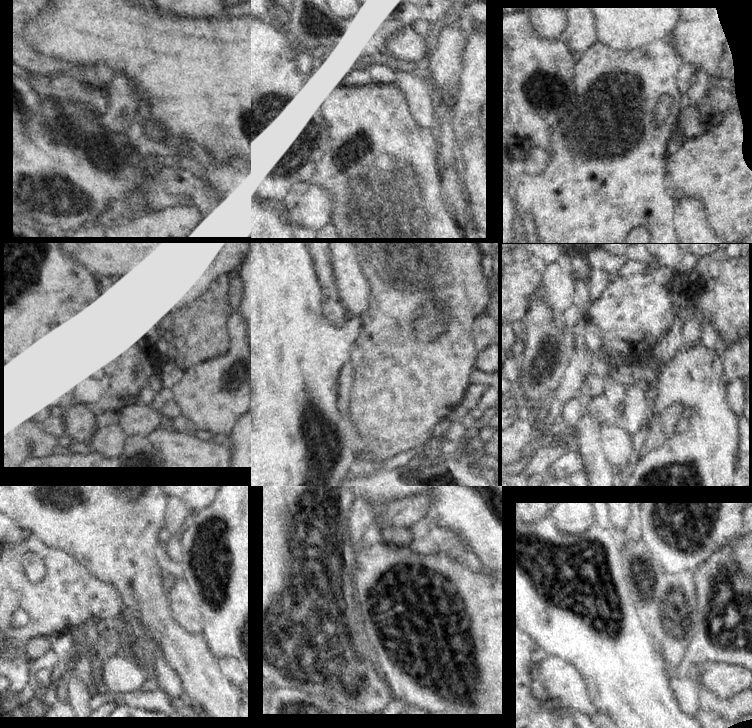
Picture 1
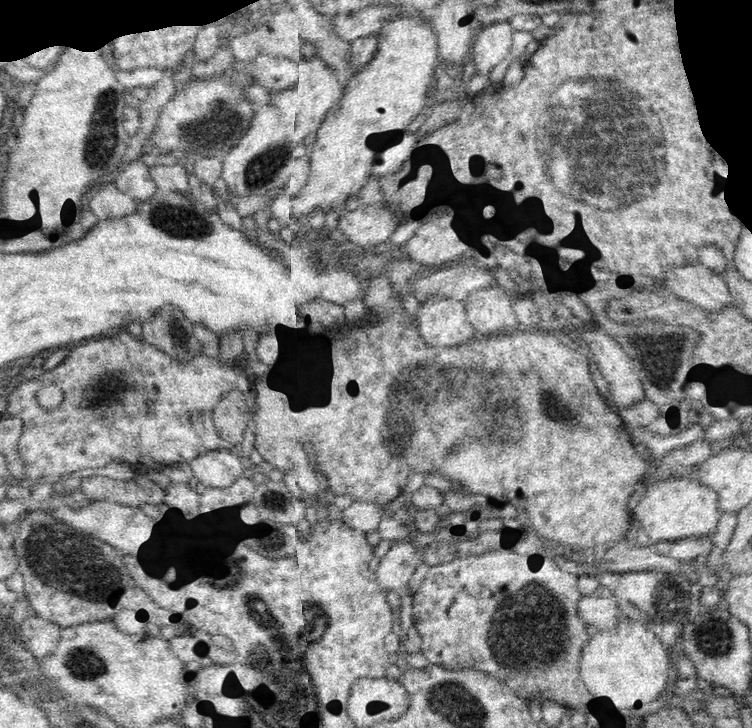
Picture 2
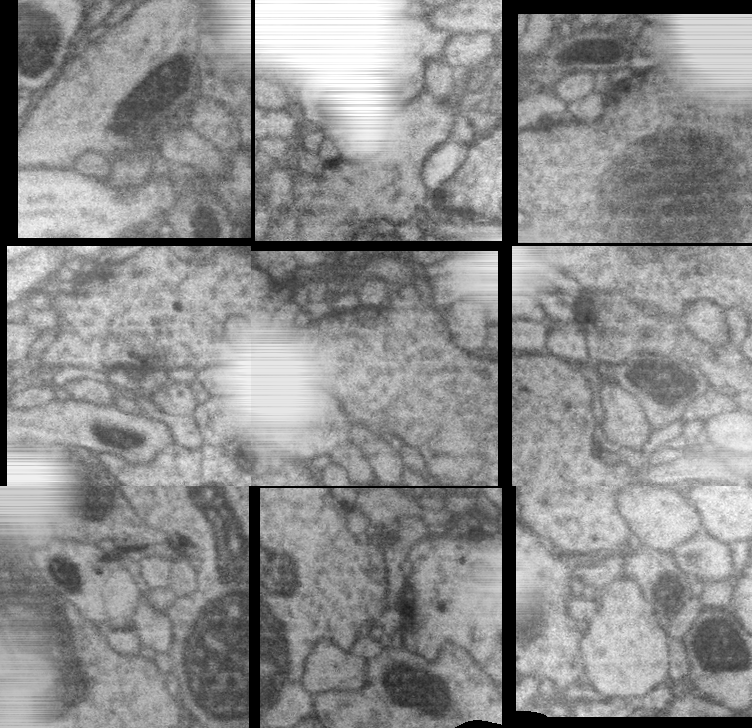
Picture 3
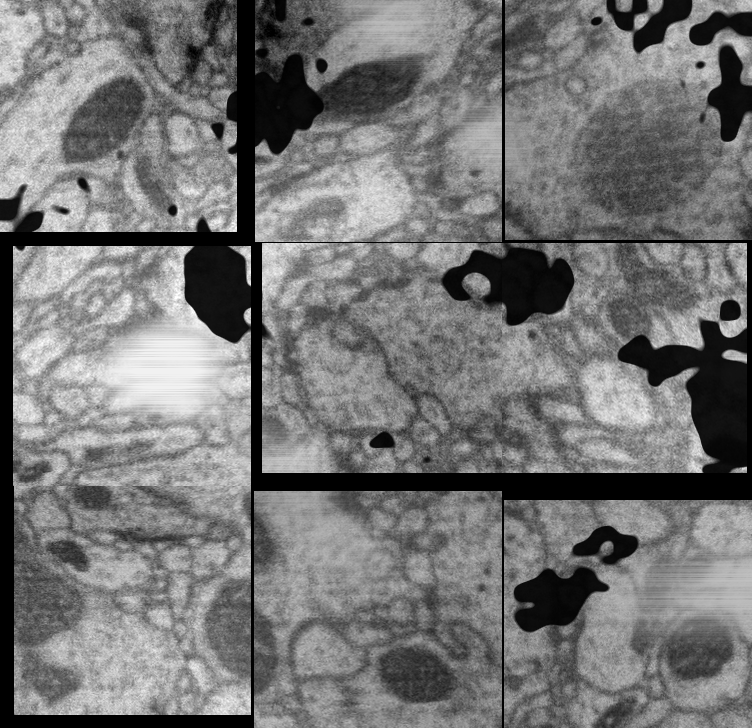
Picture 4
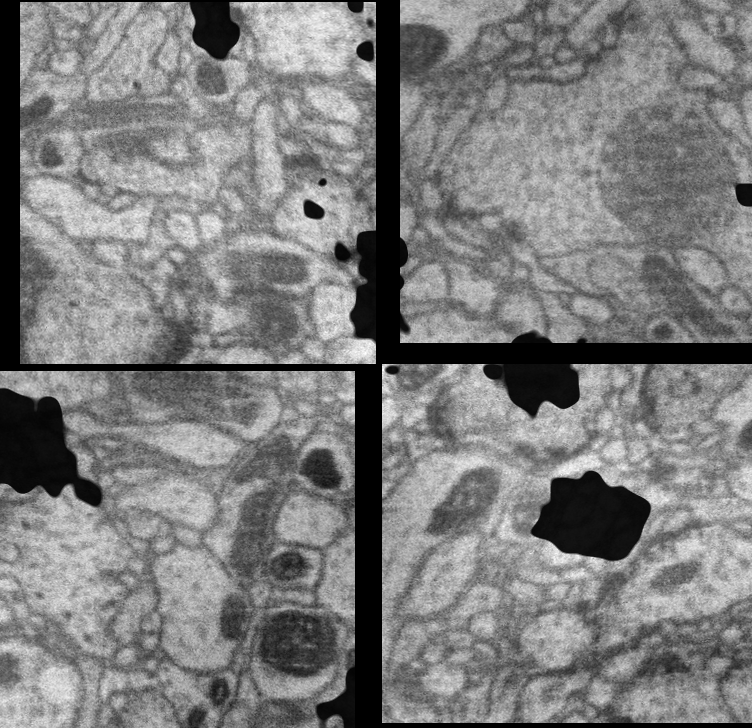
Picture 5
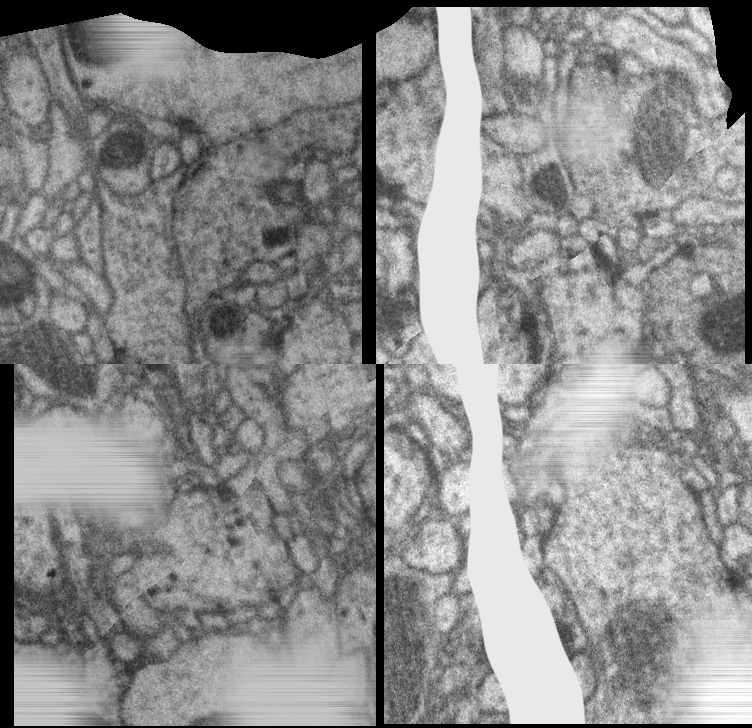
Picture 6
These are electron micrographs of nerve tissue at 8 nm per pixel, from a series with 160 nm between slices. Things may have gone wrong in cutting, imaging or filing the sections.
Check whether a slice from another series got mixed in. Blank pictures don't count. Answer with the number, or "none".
none

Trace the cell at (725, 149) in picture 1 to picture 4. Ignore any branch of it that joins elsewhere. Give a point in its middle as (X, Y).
(438, 708)

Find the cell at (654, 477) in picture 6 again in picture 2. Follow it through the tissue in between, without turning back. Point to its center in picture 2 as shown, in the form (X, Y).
(600, 157)

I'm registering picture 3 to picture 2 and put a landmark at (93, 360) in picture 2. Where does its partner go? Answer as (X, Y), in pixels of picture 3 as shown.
(107, 281)

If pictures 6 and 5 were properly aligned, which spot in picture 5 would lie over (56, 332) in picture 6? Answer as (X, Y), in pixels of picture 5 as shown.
(204, 240)

